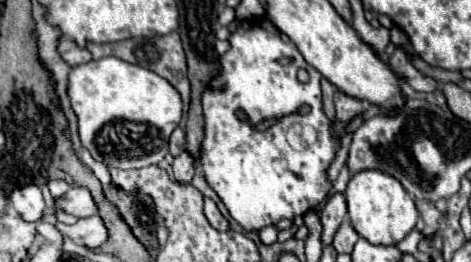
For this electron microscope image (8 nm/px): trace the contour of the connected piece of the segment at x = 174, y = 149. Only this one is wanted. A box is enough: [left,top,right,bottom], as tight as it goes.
[168,128,184,156]

